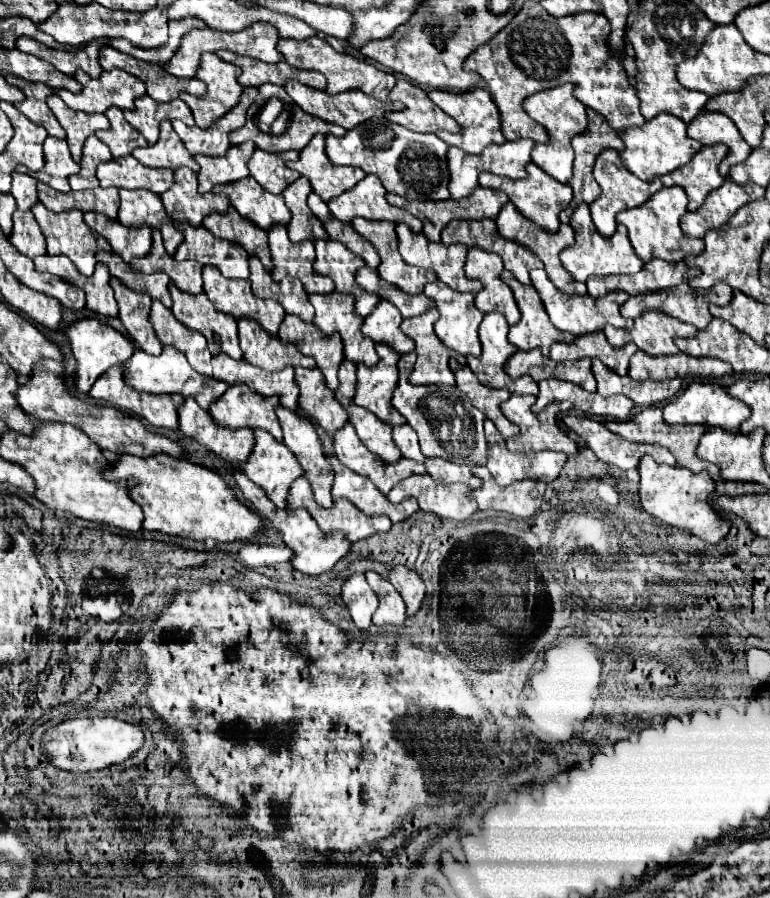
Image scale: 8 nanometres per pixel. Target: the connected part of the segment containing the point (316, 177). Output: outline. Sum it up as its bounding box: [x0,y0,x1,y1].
[288,135,366,201]

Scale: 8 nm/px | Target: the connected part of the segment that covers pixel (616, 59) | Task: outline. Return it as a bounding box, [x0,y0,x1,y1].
[464,3,644,143]

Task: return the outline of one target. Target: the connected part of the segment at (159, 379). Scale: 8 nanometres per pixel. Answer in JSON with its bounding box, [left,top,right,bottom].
[124,345,228,409]

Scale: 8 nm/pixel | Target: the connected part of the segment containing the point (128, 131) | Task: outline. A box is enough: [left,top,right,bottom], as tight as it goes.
[96,107,148,159]

